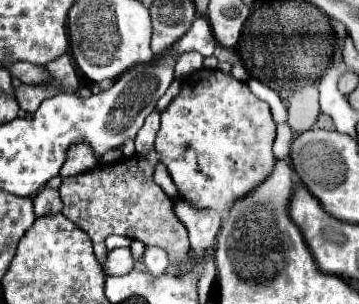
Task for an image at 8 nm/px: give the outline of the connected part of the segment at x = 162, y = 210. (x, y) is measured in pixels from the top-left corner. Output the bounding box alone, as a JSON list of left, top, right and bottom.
[59,149,191,269]

